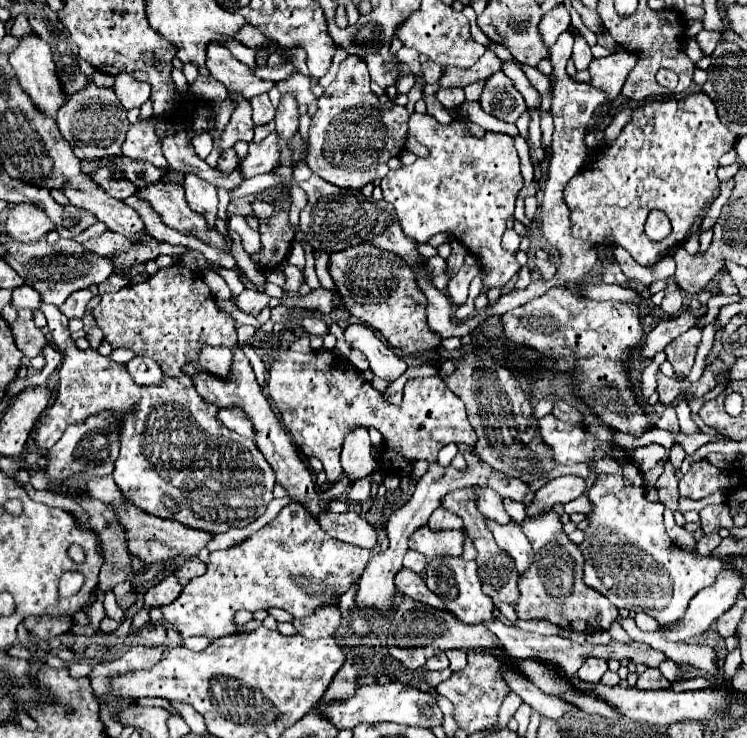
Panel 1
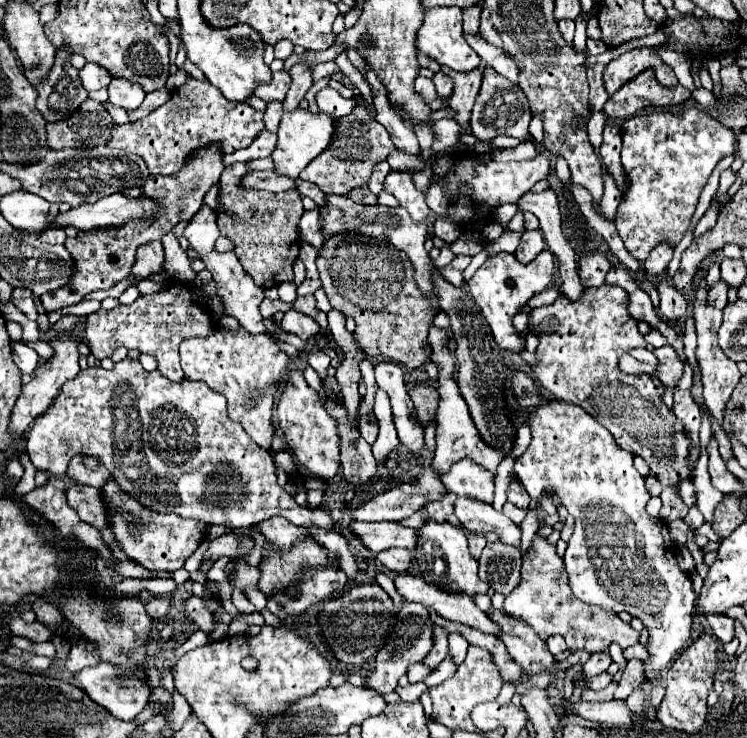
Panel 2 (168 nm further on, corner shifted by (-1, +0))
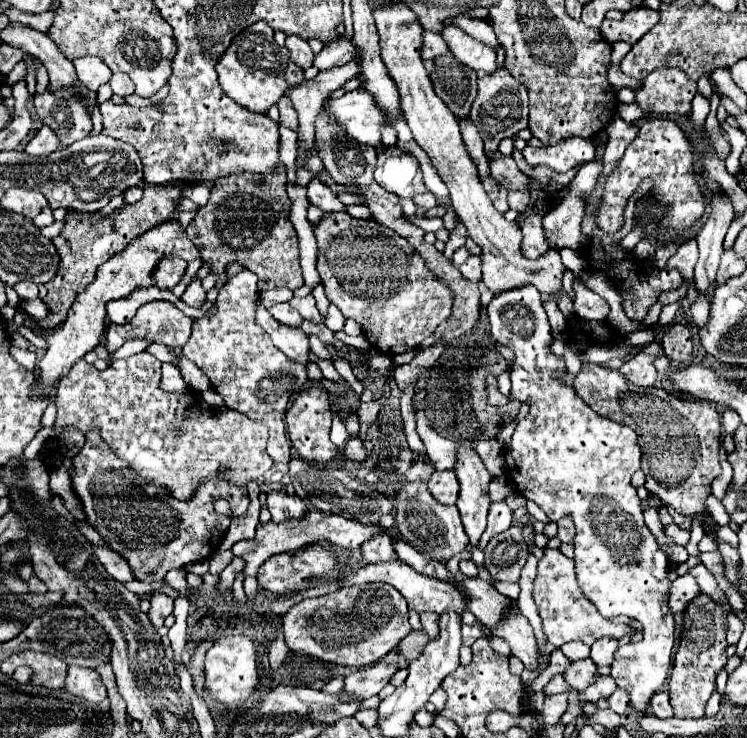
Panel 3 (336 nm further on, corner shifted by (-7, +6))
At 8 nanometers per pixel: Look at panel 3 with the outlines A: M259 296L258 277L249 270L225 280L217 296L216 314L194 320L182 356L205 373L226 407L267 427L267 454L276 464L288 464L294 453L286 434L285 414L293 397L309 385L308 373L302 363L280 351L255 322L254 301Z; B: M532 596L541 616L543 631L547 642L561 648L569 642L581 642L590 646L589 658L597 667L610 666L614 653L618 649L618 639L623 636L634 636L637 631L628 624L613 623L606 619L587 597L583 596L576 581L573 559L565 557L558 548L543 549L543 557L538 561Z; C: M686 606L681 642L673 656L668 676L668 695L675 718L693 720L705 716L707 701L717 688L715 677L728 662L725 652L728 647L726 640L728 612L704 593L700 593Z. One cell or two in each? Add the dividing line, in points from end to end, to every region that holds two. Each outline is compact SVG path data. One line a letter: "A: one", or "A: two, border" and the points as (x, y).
A: one
B: two, border (617, 639), (611, 636), (603, 636), (590, 646)
C: one

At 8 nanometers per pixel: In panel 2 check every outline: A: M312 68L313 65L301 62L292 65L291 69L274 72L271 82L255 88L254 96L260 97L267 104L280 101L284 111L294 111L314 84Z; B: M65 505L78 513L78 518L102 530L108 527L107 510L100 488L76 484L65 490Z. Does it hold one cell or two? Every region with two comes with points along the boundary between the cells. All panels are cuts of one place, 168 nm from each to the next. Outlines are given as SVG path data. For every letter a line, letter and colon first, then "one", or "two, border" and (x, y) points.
A: two, border (288, 70), (289, 87), (285, 93), (285, 98), (281, 101)
B: one

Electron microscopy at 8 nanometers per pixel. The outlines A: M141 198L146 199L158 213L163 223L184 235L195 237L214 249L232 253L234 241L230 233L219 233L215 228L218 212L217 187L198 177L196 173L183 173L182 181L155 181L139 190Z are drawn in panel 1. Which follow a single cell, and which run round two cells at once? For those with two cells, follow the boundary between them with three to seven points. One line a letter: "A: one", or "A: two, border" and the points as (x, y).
A: two, border (182, 181), (184, 198), (187, 204), (193, 210), (200, 213), (207, 224), (214, 228)

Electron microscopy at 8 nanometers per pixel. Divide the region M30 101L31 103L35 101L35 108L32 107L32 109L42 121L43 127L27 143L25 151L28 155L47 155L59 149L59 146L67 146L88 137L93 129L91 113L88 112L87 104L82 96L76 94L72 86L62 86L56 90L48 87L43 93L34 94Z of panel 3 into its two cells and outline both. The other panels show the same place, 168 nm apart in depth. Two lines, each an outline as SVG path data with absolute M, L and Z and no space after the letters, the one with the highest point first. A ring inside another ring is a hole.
M62 86L56 90L48 87L43 93L34 94L30 101L35 101L35 108L32 109L43 125L54 129L55 134L58 134L60 146L88 137L93 129L87 104L72 86Z
M43 125L43 127L35 133L33 139L27 143L25 151L28 155L47 155L59 149L59 146L60 138L58 134L55 134L54 129L50 129L50 127Z

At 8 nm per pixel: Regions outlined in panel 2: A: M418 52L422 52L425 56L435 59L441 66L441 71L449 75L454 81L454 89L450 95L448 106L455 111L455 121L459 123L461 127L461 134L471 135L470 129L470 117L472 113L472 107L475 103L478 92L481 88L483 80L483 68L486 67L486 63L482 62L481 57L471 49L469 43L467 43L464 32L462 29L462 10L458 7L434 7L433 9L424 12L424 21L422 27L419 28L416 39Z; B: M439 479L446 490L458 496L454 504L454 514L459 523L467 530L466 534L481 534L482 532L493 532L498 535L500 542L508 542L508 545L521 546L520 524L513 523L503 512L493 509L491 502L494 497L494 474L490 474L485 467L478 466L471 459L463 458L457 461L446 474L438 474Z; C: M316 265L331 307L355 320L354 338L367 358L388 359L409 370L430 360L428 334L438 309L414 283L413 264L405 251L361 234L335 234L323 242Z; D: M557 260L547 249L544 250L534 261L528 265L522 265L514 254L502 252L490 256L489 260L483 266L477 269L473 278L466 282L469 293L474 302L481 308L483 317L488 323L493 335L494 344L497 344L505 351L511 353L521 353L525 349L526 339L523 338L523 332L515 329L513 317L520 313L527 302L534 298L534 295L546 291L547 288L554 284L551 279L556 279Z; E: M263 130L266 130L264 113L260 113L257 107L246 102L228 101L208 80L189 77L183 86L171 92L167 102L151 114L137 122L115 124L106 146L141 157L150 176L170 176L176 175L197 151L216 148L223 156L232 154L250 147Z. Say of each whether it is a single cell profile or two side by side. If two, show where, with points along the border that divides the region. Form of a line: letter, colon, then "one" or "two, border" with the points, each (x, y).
A: two, border (482, 62), (468, 71), (452, 70), (447, 66), (442, 66)
B: two, border (458, 497), (476, 498), (490, 503)
C: one
D: one
E: one

